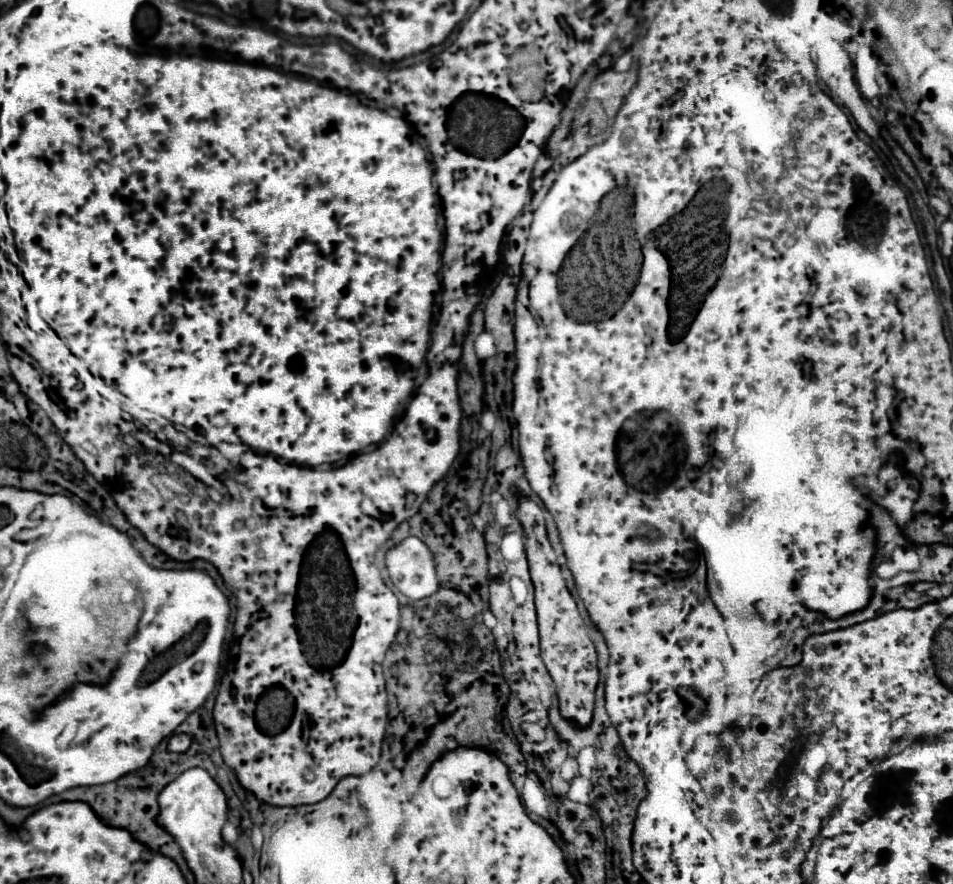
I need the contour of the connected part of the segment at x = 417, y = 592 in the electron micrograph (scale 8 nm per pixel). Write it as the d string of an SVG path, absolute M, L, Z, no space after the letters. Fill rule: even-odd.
M406 537L386 553L392 583L410 599L424 599L440 589L434 553L418 537Z

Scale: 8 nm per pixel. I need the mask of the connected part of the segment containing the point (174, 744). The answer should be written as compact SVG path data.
M172 735L168 741L168 751L172 753L184 753L190 747L192 739L188 735Z

